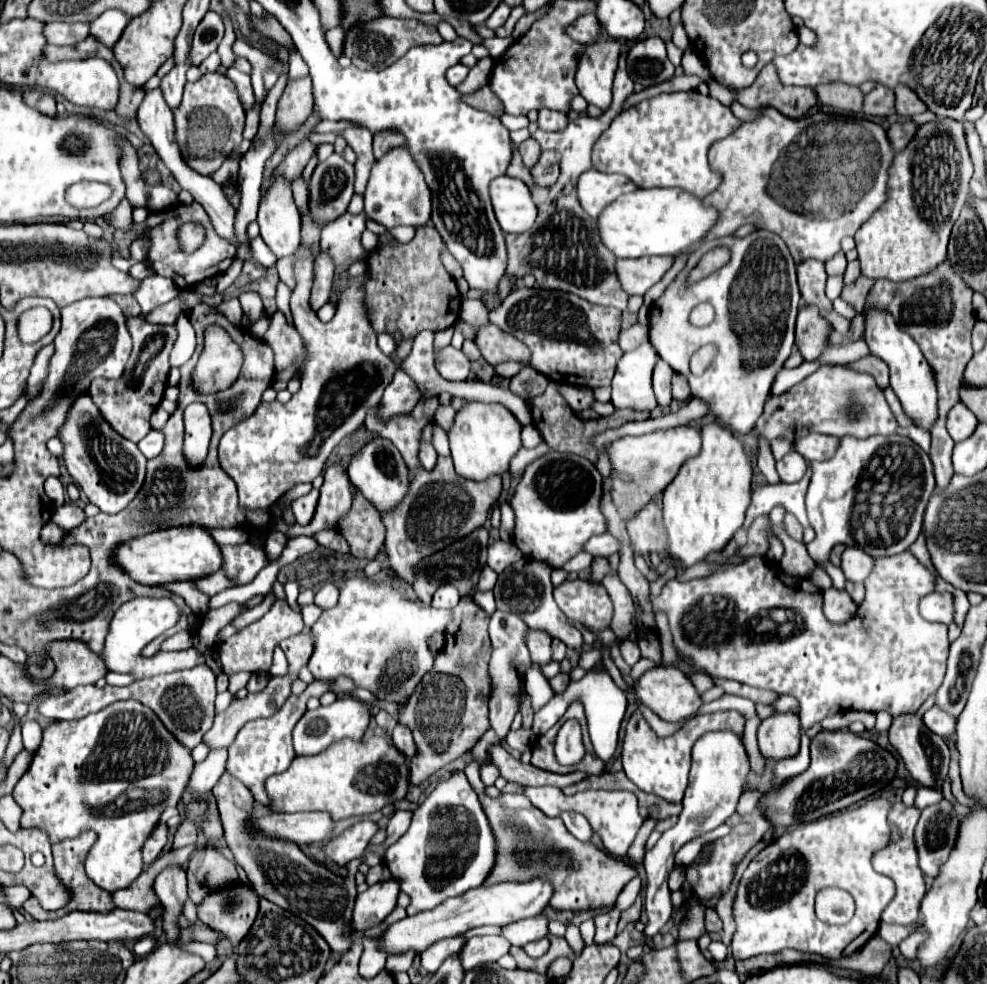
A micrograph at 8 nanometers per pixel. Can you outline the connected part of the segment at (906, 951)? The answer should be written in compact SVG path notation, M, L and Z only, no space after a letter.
M914 931L908 939L900 943L900 951L906 959L916 959L918 957L918 945L922 945L922 933Z

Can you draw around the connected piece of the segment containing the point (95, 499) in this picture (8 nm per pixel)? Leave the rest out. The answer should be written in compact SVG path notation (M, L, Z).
M80 395L68 419L60 431L60 441L64 443L64 461L76 481L76 485L86 493L90 503L100 507L104 513L122 511L142 489L146 477L146 457L136 443L120 437L100 415L96 405L90 401L90 395Z

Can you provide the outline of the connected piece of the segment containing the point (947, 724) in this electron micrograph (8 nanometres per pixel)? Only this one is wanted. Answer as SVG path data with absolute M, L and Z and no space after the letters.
M930 707L930 709L924 713L922 721L924 721L924 725L926 725L932 733L936 733L936 735L940 735L940 737L954 735L956 719L954 719L952 715L948 715L946 711L942 711L942 709Z

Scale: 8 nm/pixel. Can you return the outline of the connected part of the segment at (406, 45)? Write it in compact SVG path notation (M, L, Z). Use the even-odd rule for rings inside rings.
M380 17L372 23L364 23L364 25L356 25L354 29L350 29L346 33L346 43L344 43L344 55L348 55L352 59L352 63L356 67L366 67L366 69L386 69L390 67L394 61L398 61L408 49L416 47L416 45L424 45L424 43L442 43L444 39L440 37L440 33L436 31L436 27L432 25L424 25L420 21L412 21L412 19L390 19L390 17Z

